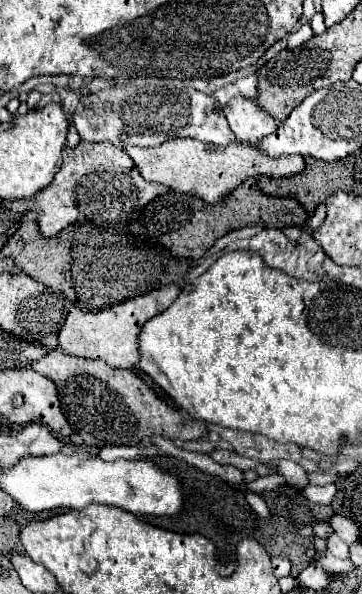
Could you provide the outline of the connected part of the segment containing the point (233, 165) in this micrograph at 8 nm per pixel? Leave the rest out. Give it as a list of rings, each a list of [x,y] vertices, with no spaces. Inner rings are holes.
[[[170,139],[156,147],[126,147],[126,153],[136,163],[138,171],[146,181],[154,181],[170,187],[172,191],[190,193],[206,203],[218,203],[230,195],[240,183],[250,177],[290,177],[304,169],[304,159],[298,155],[270,159],[260,155],[252,145],[230,145],[226,149],[216,149],[194,139]]]

